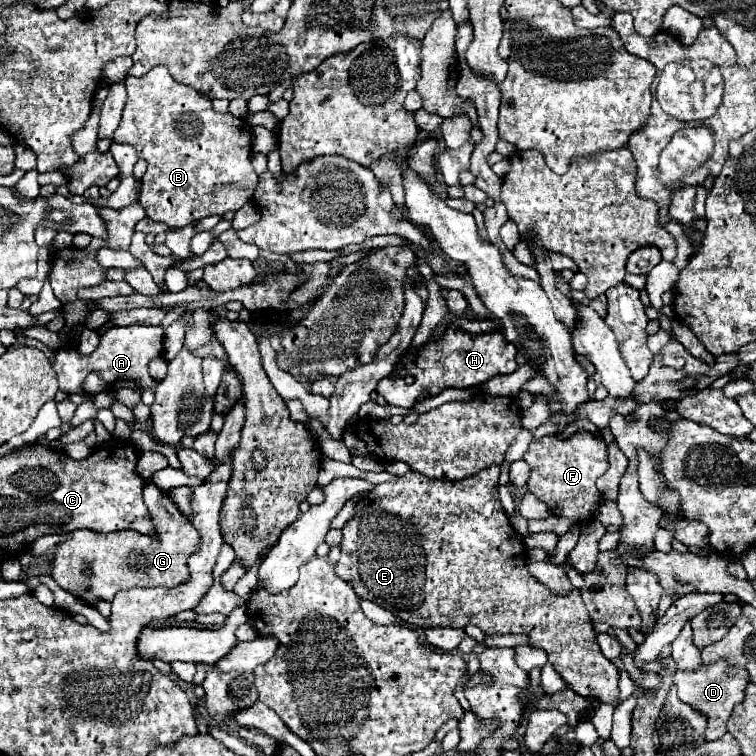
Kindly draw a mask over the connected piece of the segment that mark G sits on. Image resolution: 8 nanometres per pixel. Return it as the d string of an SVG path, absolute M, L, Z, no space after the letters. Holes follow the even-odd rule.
M147 481L145 489L143 489L143 497L145 503L149 507L153 525L157 529L159 539L151 539L147 535L141 535L137 531L113 531L113 533L93 533L93 531L73 531L73 533L62 533L61 535L49 534L36 539L31 547L30 552L37 557L44 555L51 547L57 545L53 561L51 561L51 577L55 579L55 583L69 591L71 595L75 595L79 601L97 607L97 603L103 601L113 601L117 591L129 591L133 587L177 587L181 583L189 581L189 567L187 567L187 559L199 549L201 545L201 535L197 533L197 529L191 525L191 521L175 507L175 503L157 489L157 485L153 481ZM85 565L91 569L91 575L85 575Z

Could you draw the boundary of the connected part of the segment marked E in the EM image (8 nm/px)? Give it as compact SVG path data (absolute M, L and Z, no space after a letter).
M491 465L489 469L483 469L481 473L477 473L477 477L469 477L461 483L451 483L451 481L443 481L443 479L429 479L423 477L417 471L407 471L403 477L399 477L397 481L387 481L381 485L375 485L369 493L363 493L361 499L355 505L355 513L353 517L345 523L343 527L343 543L341 543L341 559L335 565L337 575L341 575L357 593L357 597L361 599L369 599L381 607L385 607L387 611L391 611L399 621L411 625L411 627L465 627L465 625L477 625L483 633L521 633L527 635L527 643L535 649L543 649L547 653L549 663L555 667L555 671L563 677L563 681L577 693L577 695L591 695L597 697L603 703L615 703L619 697L619 689L617 689L617 667L603 657L601 649L597 649L597 645L593 645L593 625L589 621L589 615L585 611L583 599L579 589L571 589L571 593L567 595L555 595L549 587L545 587L539 579L535 579L529 571L527 571L527 547L523 541L523 535L519 535L511 523L509 517L505 515L499 495L497 495L497 479L499 479L499 465Z

